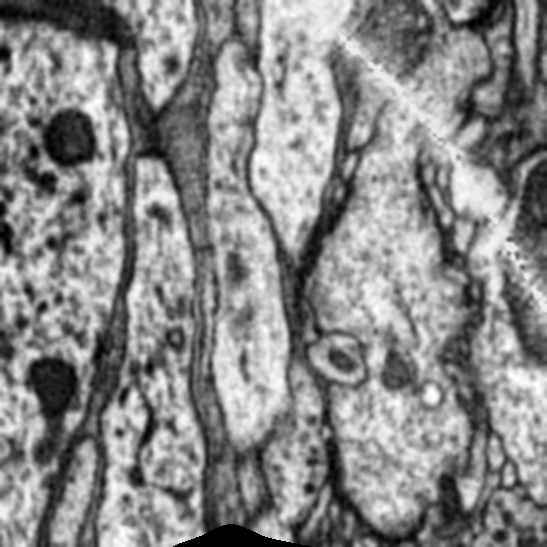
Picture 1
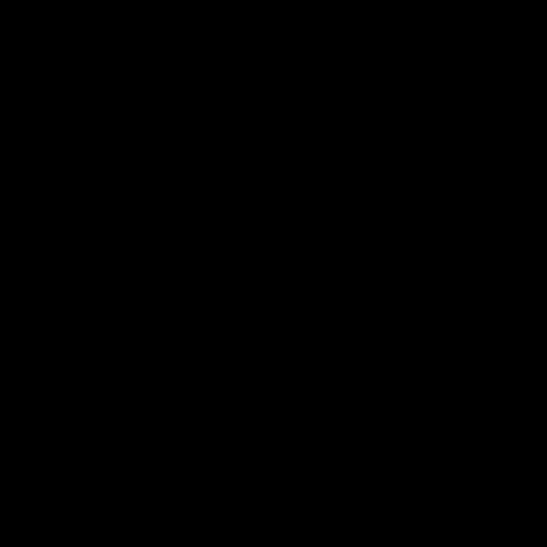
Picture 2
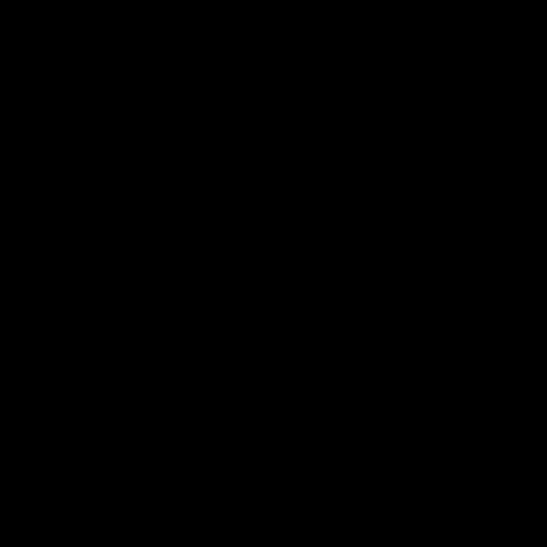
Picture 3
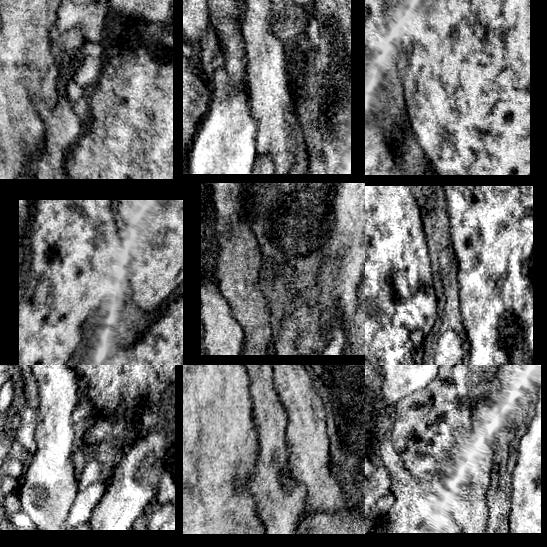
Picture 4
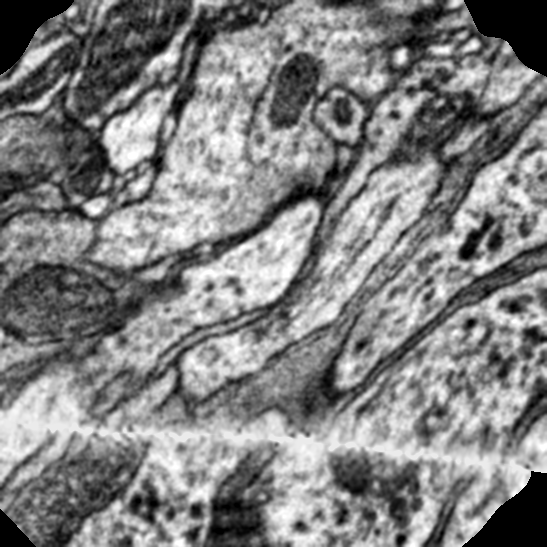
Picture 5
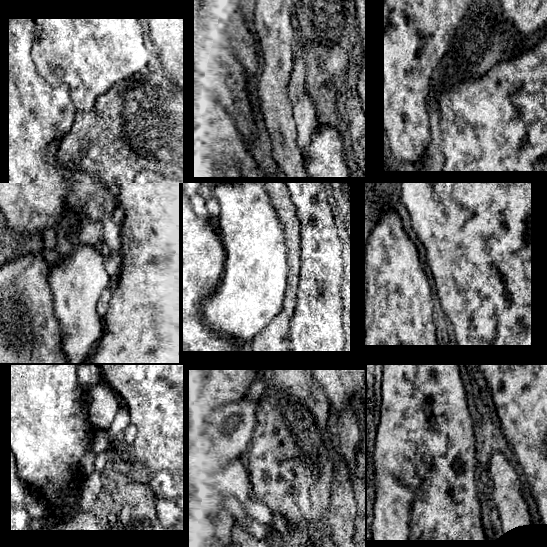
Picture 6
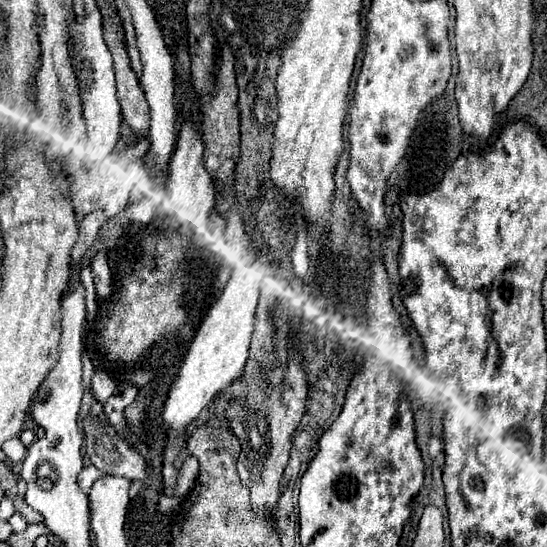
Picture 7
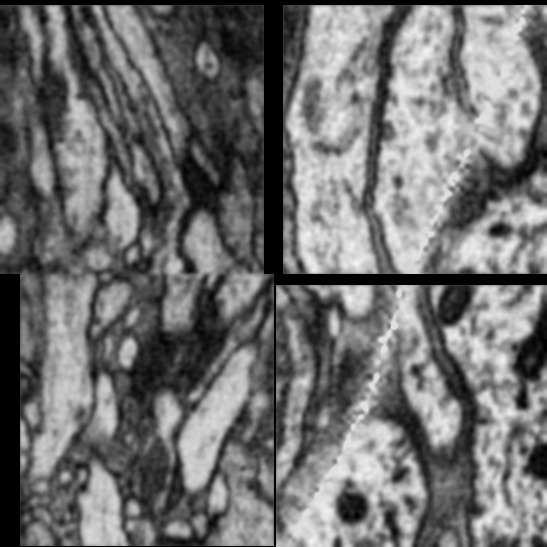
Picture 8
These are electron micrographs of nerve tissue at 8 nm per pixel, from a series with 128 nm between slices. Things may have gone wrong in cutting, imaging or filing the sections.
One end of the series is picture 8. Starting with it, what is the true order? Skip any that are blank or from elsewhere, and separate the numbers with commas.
8, 7, 4, 6, 5, 1

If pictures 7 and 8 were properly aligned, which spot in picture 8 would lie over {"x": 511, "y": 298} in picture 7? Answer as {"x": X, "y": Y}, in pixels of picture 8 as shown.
{"x": 541, "y": 320}

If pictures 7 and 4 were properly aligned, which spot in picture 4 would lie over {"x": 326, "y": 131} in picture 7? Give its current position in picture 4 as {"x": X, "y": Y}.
{"x": 360, "y": 335}

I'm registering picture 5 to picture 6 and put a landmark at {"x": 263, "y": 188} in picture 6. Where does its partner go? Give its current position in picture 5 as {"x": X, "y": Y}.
{"x": 229, "y": 302}

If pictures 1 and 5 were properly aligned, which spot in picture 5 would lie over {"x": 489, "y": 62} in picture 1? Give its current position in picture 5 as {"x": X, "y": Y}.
{"x": 7, "y": 230}

